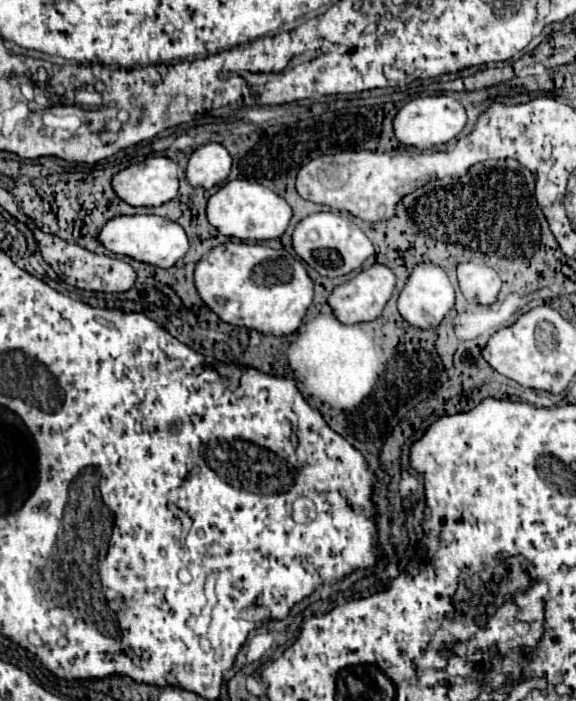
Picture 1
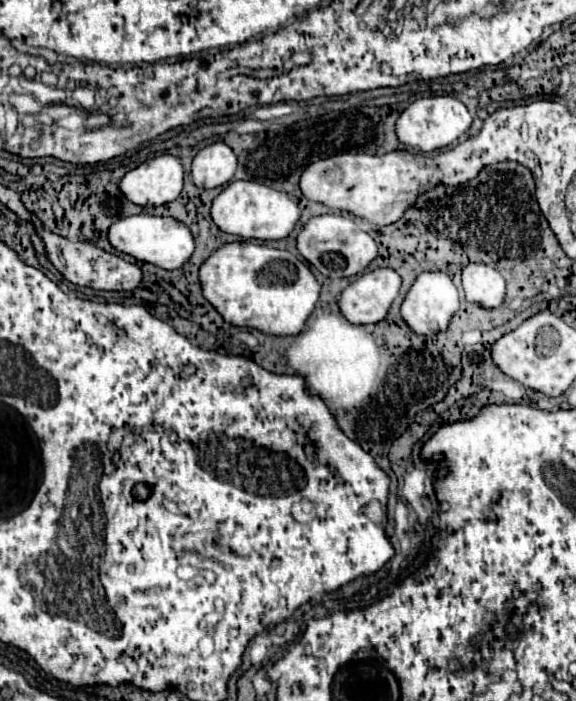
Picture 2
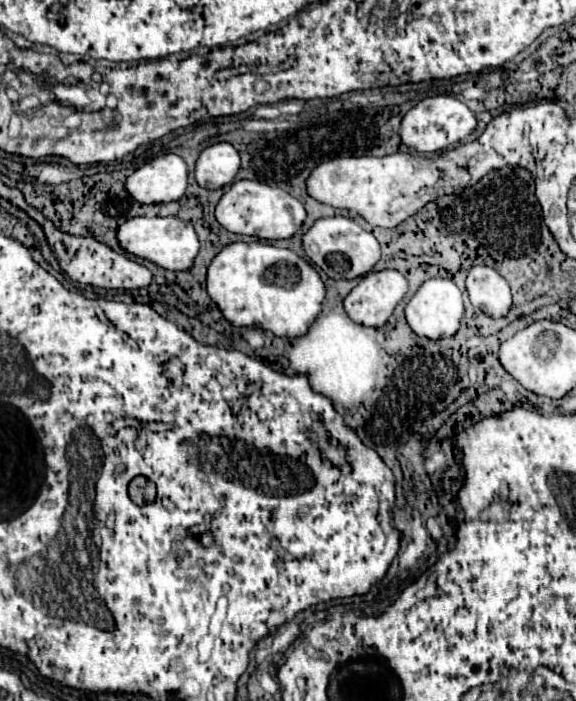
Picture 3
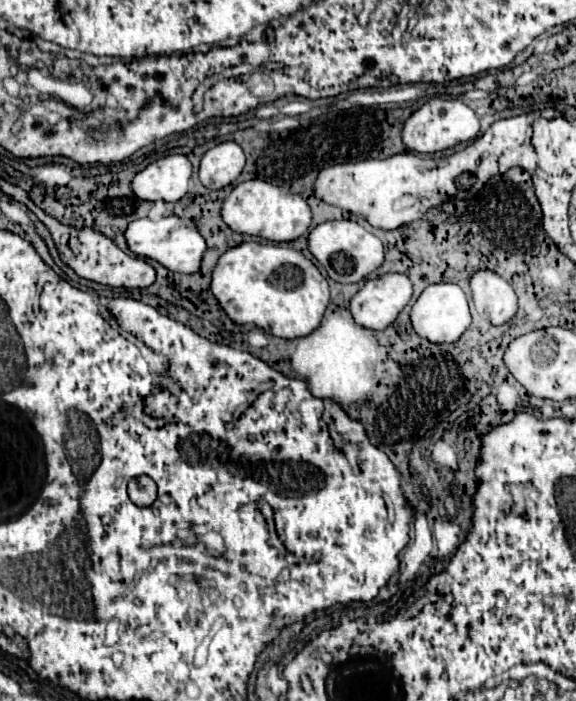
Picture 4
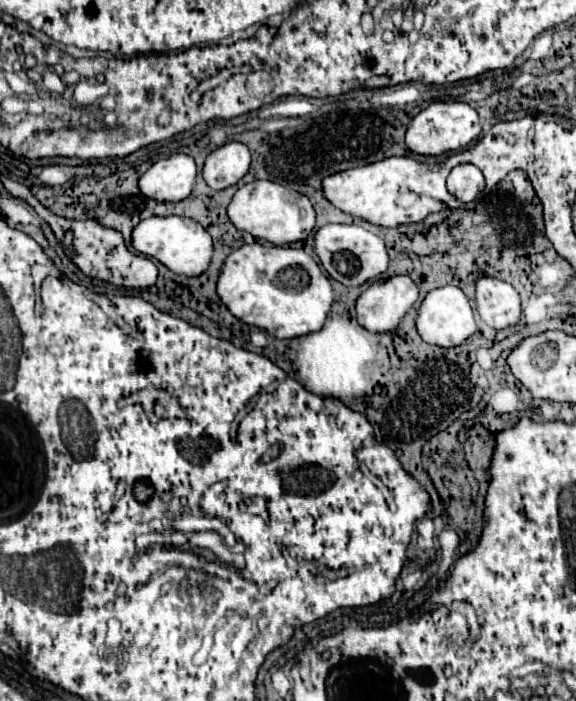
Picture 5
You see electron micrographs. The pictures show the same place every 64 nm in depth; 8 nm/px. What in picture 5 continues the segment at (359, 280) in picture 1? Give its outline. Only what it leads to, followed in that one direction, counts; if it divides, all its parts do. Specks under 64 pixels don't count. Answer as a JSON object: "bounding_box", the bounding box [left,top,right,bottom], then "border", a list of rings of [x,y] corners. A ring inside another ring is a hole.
{"bounding_box":[356,276,418,332],"border":[[[390,276],[372,282],[356,300],[358,324],[370,332],[390,332],[418,298],[418,288],[408,276]]]}

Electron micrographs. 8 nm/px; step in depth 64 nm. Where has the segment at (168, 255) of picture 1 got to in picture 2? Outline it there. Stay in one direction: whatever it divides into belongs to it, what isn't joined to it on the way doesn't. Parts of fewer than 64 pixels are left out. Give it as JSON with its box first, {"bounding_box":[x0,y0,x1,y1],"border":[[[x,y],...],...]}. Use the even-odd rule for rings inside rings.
{"bounding_box":[108,214,194,268],"border":[[[138,214],[138,216],[128,216],[118,222],[114,222],[108,228],[108,242],[118,250],[128,256],[134,256],[138,262],[150,262],[160,268],[180,268],[194,252],[194,238],[190,230],[174,220],[174,218],[164,218],[164,216],[152,216],[152,214]]]}

